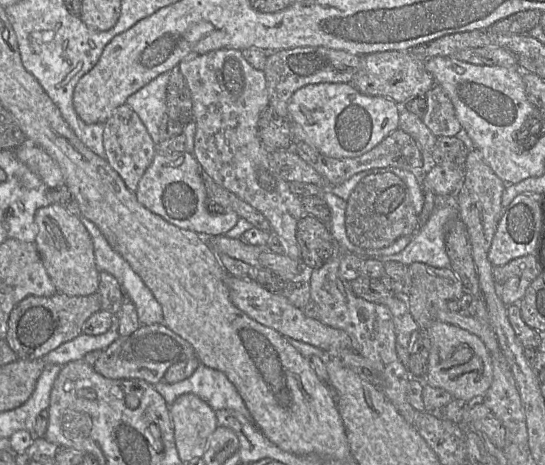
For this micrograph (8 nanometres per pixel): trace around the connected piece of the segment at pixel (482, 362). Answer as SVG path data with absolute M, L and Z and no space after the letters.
M434 321L427 328L431 341L424 383L441 388L453 399L473 403L481 399L493 380L491 355L483 342L474 334L455 325Z

